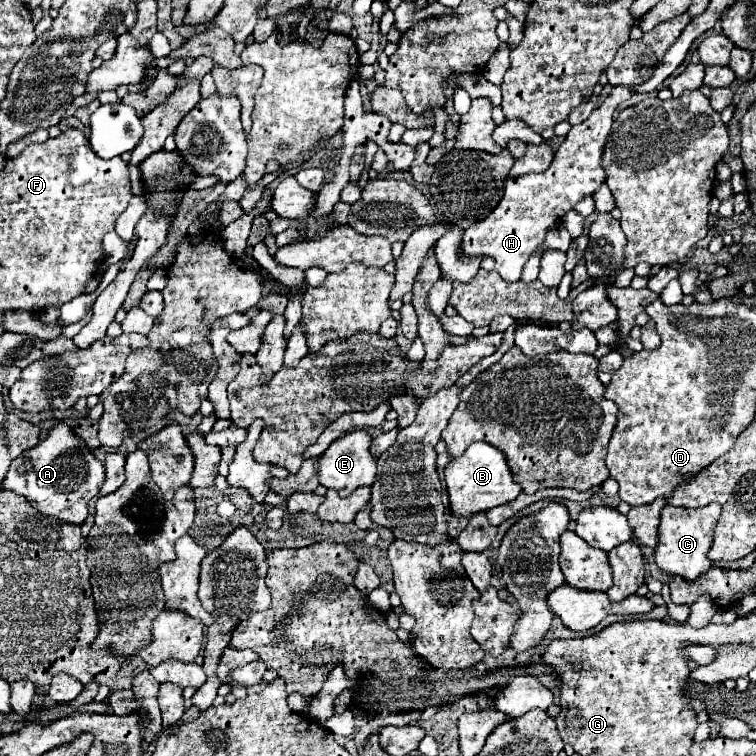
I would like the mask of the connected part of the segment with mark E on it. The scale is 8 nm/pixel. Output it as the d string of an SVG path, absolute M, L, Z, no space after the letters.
M352 431L336 439L318 459L316 475L320 485L324 485L326 489L338 491L340 497L348 497L354 489L362 485L372 485L376 479L376 459L370 453L370 443L372 443L372 437L366 431Z

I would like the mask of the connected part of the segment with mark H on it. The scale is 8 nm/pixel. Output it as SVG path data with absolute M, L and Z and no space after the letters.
M612 87L602 107L594 109L584 123L570 129L566 141L556 151L550 169L544 173L530 173L514 179L508 177L504 197L498 207L486 219L478 221L478 225L472 225L464 231L460 253L480 259L492 257L496 261L496 271L504 281L518 281L524 263L530 259L530 255L542 249L548 229L558 225L560 219L570 209L574 209L582 197L592 195L604 183L600 157L612 129L612 113L622 101L630 99L632 95L636 93L630 93L630 89Z

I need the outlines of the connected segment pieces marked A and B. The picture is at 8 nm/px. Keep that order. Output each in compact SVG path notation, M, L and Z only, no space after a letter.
M58 423L54 429L50 429L44 441L14 459L14 465L10 465L2 487L24 495L30 505L44 515L56 517L70 525L82 525L88 515L88 503L100 493L102 481L104 465L66 423Z
M472 443L462 457L452 459L444 469L444 479L448 487L450 513L458 517L468 517L468 515L510 503L522 491L520 485L512 481L512 473L506 465L504 453L500 453L500 449L494 449L492 445L486 445L486 443Z

